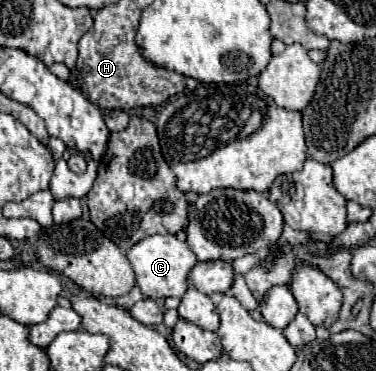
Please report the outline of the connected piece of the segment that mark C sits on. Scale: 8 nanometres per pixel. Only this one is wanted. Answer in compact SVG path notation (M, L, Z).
M149 235L127 251L127 259L135 271L135 279L141 287L141 293L149 299L183 297L189 287L189 269L193 269L193 265L197 263L197 257L187 247L187 243L179 241L175 235Z

